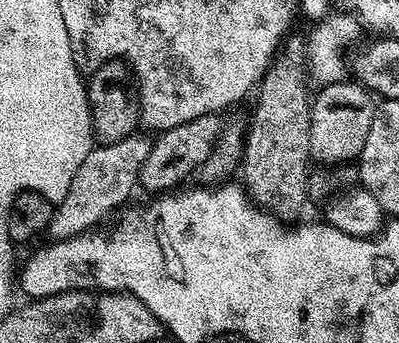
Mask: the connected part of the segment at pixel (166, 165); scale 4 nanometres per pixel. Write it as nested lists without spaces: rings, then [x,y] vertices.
[[[217,115],[192,118],[192,122],[184,122],[180,126],[172,126],[166,132],[157,133],[151,143],[148,158],[144,158],[144,166],[140,166],[138,171],[139,185],[143,189],[146,187],[150,194],[166,194],[186,182],[181,180],[188,179],[193,172],[195,175],[212,154],[224,131],[224,125],[218,119]]]

